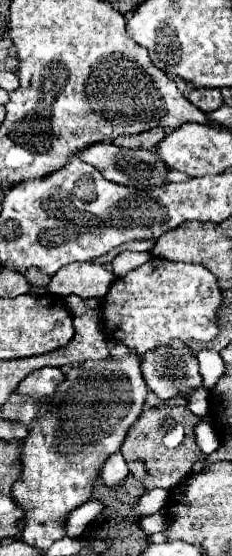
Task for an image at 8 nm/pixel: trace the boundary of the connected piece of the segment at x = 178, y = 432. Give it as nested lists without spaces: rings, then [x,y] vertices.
[[[184,406],[144,407],[142,415],[128,431],[128,437],[122,445],[122,455],[128,463],[130,473],[138,477],[148,491],[156,487],[172,489],[192,471],[192,465],[202,455],[194,435],[194,427],[198,421],[200,419]]]

